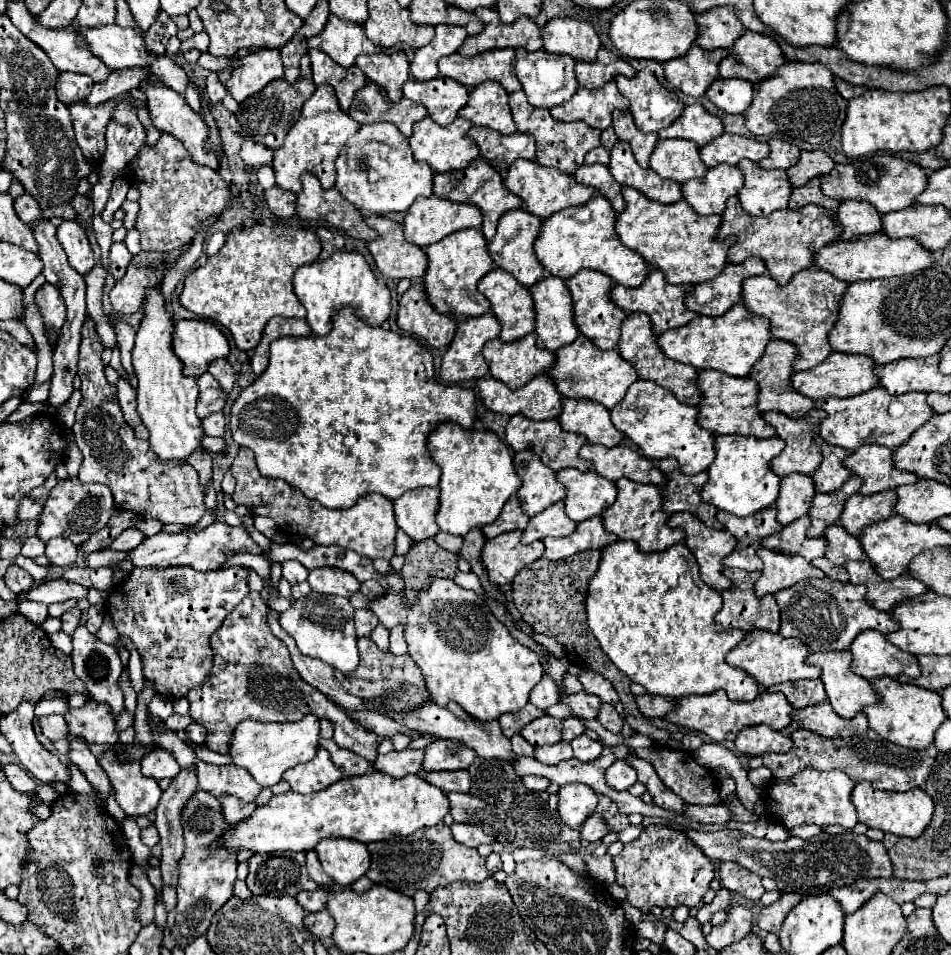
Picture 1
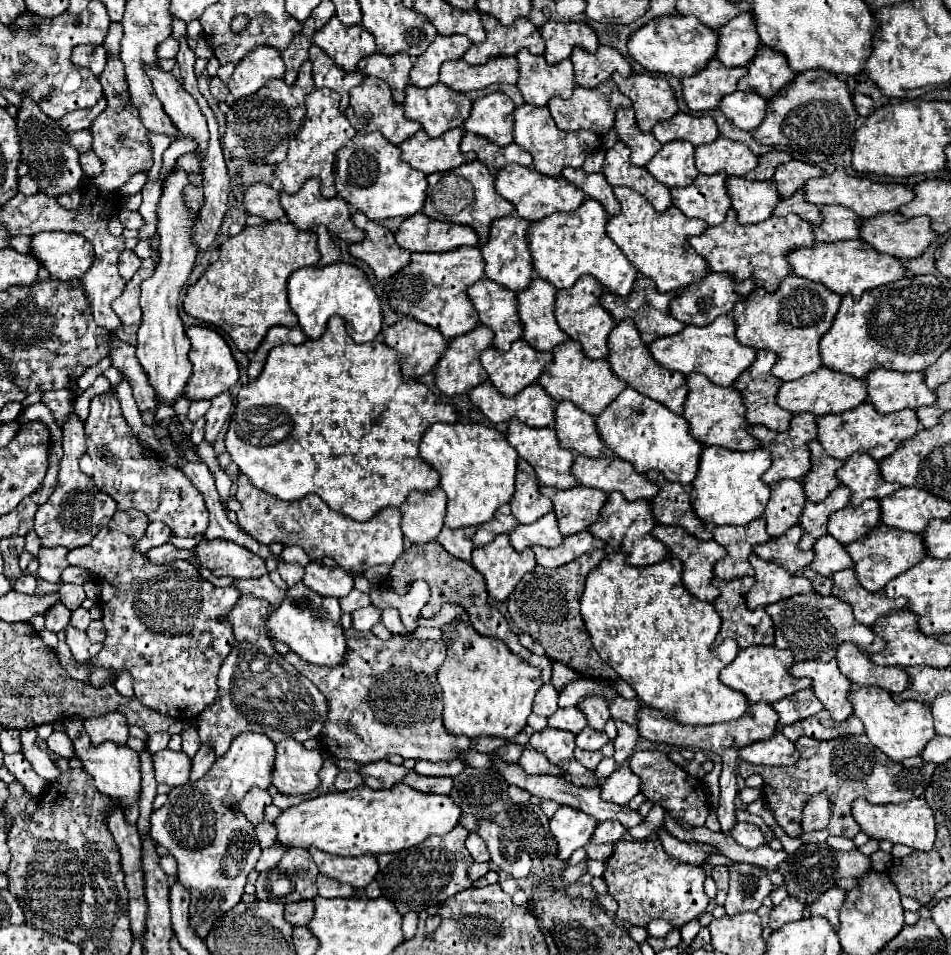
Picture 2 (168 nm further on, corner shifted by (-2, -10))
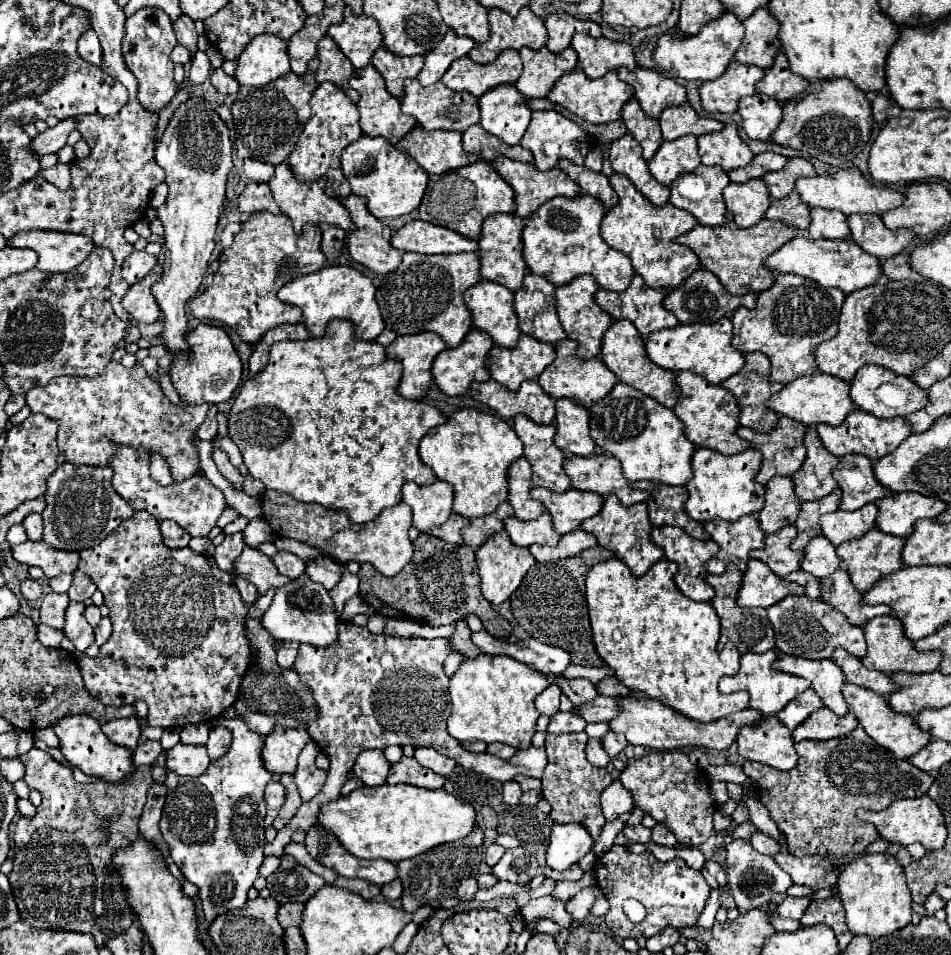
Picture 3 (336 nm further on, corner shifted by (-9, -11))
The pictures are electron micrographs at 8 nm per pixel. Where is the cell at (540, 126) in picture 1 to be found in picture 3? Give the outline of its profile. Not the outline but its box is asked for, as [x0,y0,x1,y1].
[521,110,593,172]

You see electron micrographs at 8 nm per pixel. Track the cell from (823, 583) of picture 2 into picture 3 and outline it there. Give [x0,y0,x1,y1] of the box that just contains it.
[785,570,821,598]

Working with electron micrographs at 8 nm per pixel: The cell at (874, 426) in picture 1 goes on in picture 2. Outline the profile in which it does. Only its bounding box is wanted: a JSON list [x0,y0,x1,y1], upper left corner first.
[818,403,918,461]

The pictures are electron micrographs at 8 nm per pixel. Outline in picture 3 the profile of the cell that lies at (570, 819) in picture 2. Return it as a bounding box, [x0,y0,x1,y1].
[547,824,593,870]

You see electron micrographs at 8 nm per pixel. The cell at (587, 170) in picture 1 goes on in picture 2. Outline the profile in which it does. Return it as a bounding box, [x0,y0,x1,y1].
[562,167,620,215]

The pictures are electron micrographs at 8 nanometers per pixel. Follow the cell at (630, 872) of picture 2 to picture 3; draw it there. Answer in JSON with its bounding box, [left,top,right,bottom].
[595,846,711,938]

